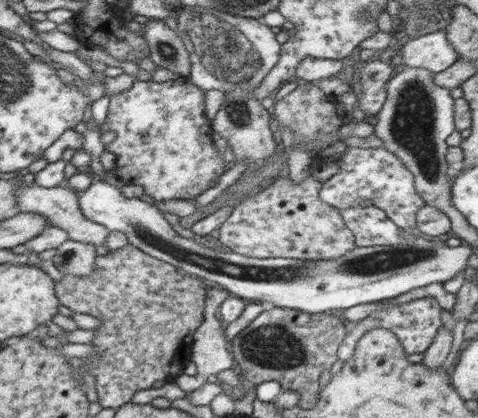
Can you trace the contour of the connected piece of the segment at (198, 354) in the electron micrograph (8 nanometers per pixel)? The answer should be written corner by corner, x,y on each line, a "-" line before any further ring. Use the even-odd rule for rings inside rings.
210,285
206,290
205,295
205,312
204,318
198,327
198,330
192,336
191,342
191,352
190,361
196,365
197,375
189,376
185,373
181,373
177,377
177,383
179,387
187,392
194,391
204,385
207,378
212,374
218,374
223,370
228,370
228,368
232,368
232,363
234,362
233,354
228,352
228,348
226,348
226,334
224,334
224,329
222,328
222,320
218,320
216,318
216,314
220,310
220,306
224,300
228,298
232,298
234,294
230,291
227,291
224,288
219,288
214,285

